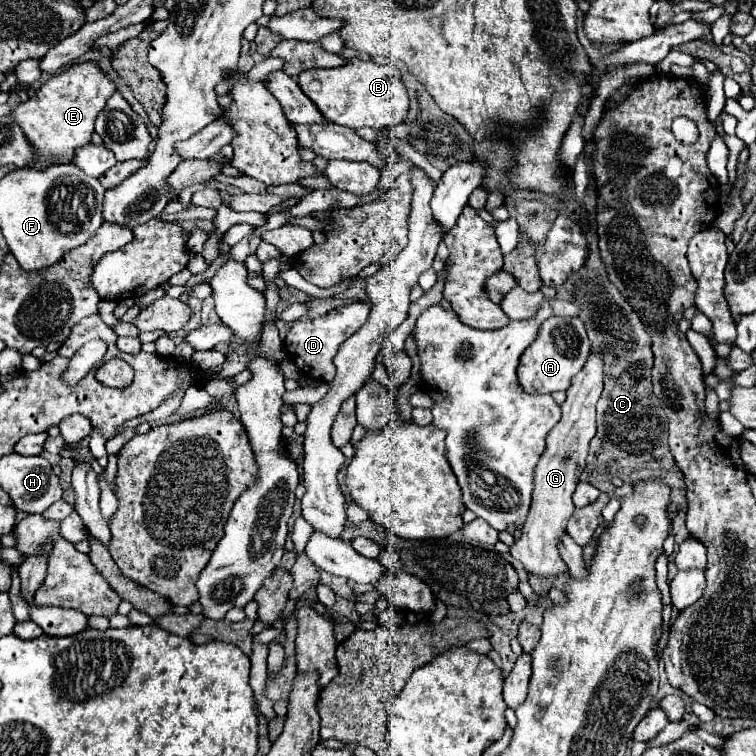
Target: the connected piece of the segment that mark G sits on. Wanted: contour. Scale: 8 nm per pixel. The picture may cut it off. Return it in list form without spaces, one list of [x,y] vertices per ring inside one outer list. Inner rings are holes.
[[[590,350],[584,368],[572,378],[572,386],[566,390],[566,400],[562,404],[562,418],[550,430],[546,438],[546,450],[534,468],[534,490],[532,506],[528,518],[522,526],[522,536],[510,546],[510,554],[524,564],[528,572],[548,576],[562,574],[566,566],[558,554],[556,542],[566,532],[566,522],[574,512],[572,492],[576,490],[578,478],[586,464],[588,444],[596,434],[596,402],[602,394],[602,370],[604,362],[598,350]]]

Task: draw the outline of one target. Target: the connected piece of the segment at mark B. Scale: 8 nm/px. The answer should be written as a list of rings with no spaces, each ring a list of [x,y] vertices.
[[[352,58],[340,68],[304,70],[298,74],[298,86],[316,104],[326,122],[348,126],[352,130],[364,126],[372,130],[390,128],[400,124],[408,114],[408,92],[402,84],[400,70],[392,64],[362,62]]]

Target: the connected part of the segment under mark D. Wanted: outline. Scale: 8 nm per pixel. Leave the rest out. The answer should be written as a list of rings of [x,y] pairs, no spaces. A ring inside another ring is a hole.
[[[352,302],[352,304],[344,304],[340,308],[334,308],[334,310],[326,312],[324,316],[294,322],[294,326],[290,328],[290,332],[284,340],[288,358],[304,372],[304,376],[310,376],[318,382],[332,382],[332,378],[336,374],[336,366],[332,360],[334,360],[340,344],[346,338],[350,338],[350,334],[354,334],[368,320],[370,306],[372,306],[370,302]]]

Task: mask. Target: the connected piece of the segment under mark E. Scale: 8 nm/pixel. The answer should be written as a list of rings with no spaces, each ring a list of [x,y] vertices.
[[[80,62],[72,64],[56,76],[50,76],[44,86],[36,90],[34,98],[18,104],[12,110],[12,116],[38,152],[38,160],[30,166],[46,168],[52,164],[70,164],[74,150],[90,142],[94,120],[106,106],[106,100],[114,94],[114,90],[116,84],[96,62]]]

